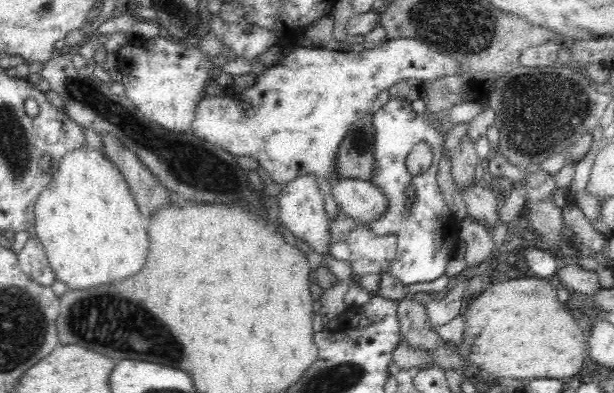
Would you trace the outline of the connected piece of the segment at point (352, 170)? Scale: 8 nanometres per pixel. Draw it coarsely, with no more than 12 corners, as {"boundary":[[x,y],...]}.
{"boundary":[[372,117],[354,122],[334,154],[334,176],[374,174]]}

